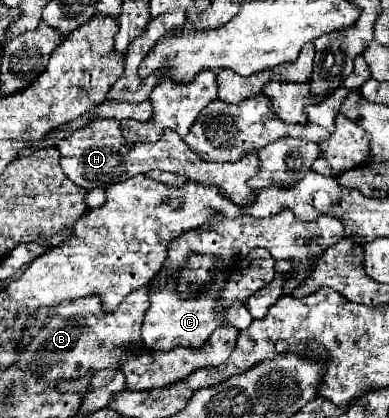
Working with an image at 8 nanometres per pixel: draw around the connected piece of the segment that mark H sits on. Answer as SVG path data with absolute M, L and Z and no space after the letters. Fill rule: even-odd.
M91 119L85 127L73 131L69 137L61 139L57 145L61 153L61 169L63 173L79 187L95 189L103 187L107 189L113 183L131 179L139 173L147 173L151 169L169 171L187 177L187 181L197 181L201 185L213 185L229 197L235 205L251 205L257 197L257 191L247 185L247 181L256 175L259 167L259 159L256 154L245 155L241 161L235 163L209 163L197 157L185 141L173 133L165 131L155 143L137 143L133 147L123 145L123 135L119 131L119 121L113 119Z

